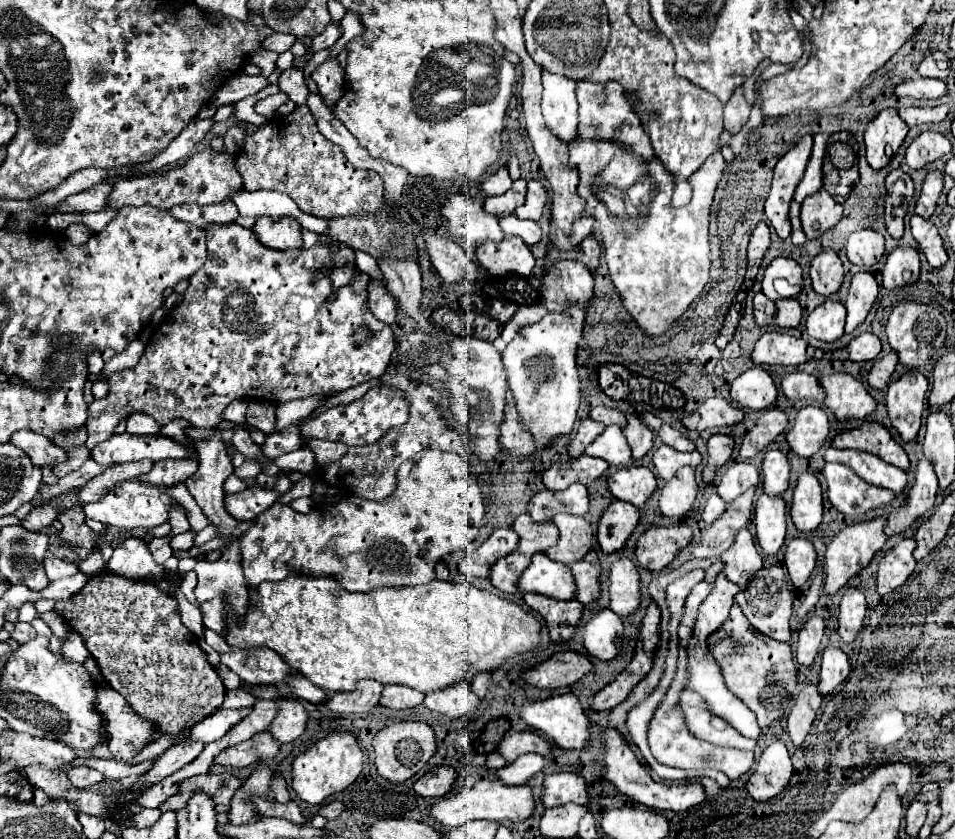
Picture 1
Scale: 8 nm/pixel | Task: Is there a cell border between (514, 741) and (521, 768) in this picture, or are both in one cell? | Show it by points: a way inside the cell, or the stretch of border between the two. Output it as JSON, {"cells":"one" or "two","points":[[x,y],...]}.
{"cells":"two","points":[[507,763],[514,762],[519,756],[521,756],[521,754],[528,753],[537,753],[547,758]]}

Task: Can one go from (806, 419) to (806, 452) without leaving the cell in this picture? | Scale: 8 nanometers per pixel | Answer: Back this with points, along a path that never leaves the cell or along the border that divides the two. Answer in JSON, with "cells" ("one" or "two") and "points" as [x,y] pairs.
{"cells":"one","points":[[801,436]]}

